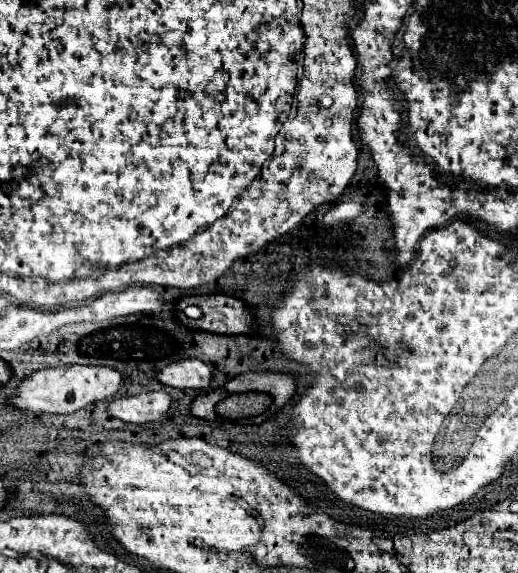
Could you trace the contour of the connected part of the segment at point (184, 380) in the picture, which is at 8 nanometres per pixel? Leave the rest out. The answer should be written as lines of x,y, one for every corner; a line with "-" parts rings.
179,359
155,371
157,381
175,389
207,389
211,383
209,367
195,359

